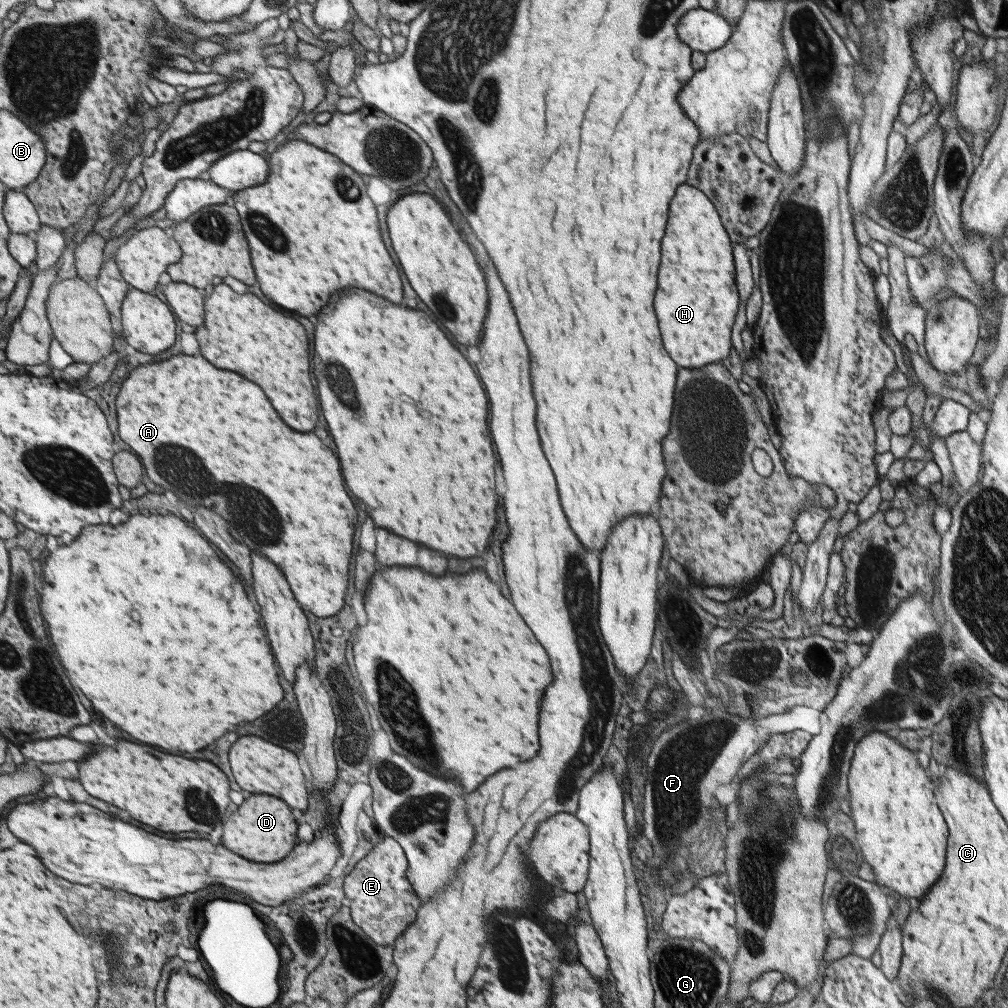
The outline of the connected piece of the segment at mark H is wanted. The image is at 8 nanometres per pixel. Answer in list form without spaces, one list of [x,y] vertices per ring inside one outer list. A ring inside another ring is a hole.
[[[681,183],[669,204],[669,232],[661,240],[661,272],[657,272],[657,320],[661,320],[661,340],[669,348],[669,356],[681,368],[699,368],[703,364],[719,362],[729,354],[729,330],[737,310],[737,290],[733,282],[731,244],[723,230],[723,222],[711,199],[693,185]]]

